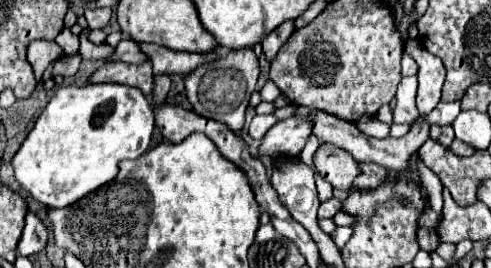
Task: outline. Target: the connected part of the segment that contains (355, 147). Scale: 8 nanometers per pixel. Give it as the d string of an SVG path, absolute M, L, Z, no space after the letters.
M296 106L296 114L298 116L314 116L314 120L316 120L314 122L316 124L314 126L314 136L318 140L332 142L332 144L348 150L356 158L356 162L376 162L376 164L380 164L380 166L384 166L384 168L388 168L388 170L392 170L396 174L400 174L408 166L410 156L430 138L428 122L416 122L410 128L410 132L406 136L402 136L402 138L388 136L384 140L378 140L378 138L372 138L372 136L366 136L366 134L358 132L358 128L354 124L350 124L350 122L344 122L344 120L332 116L332 114L322 114L322 110L312 110L312 108L306 108L306 106Z

